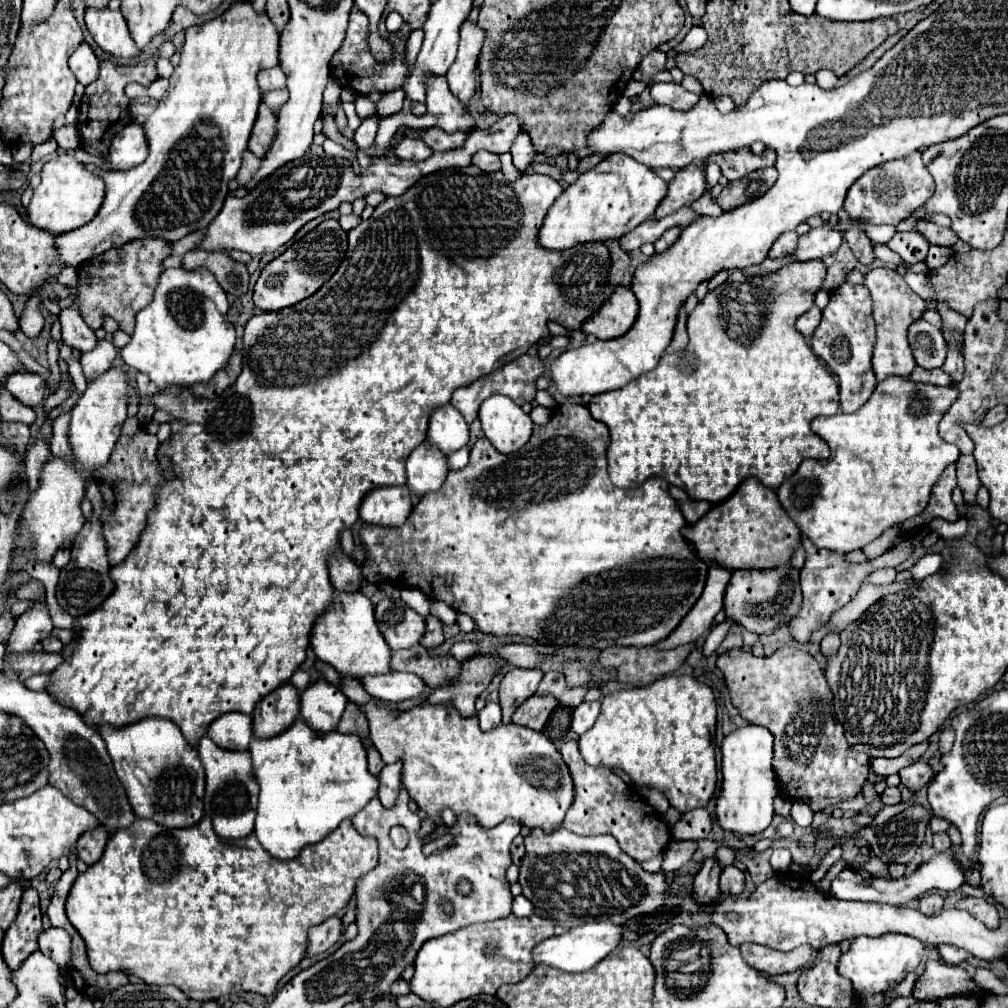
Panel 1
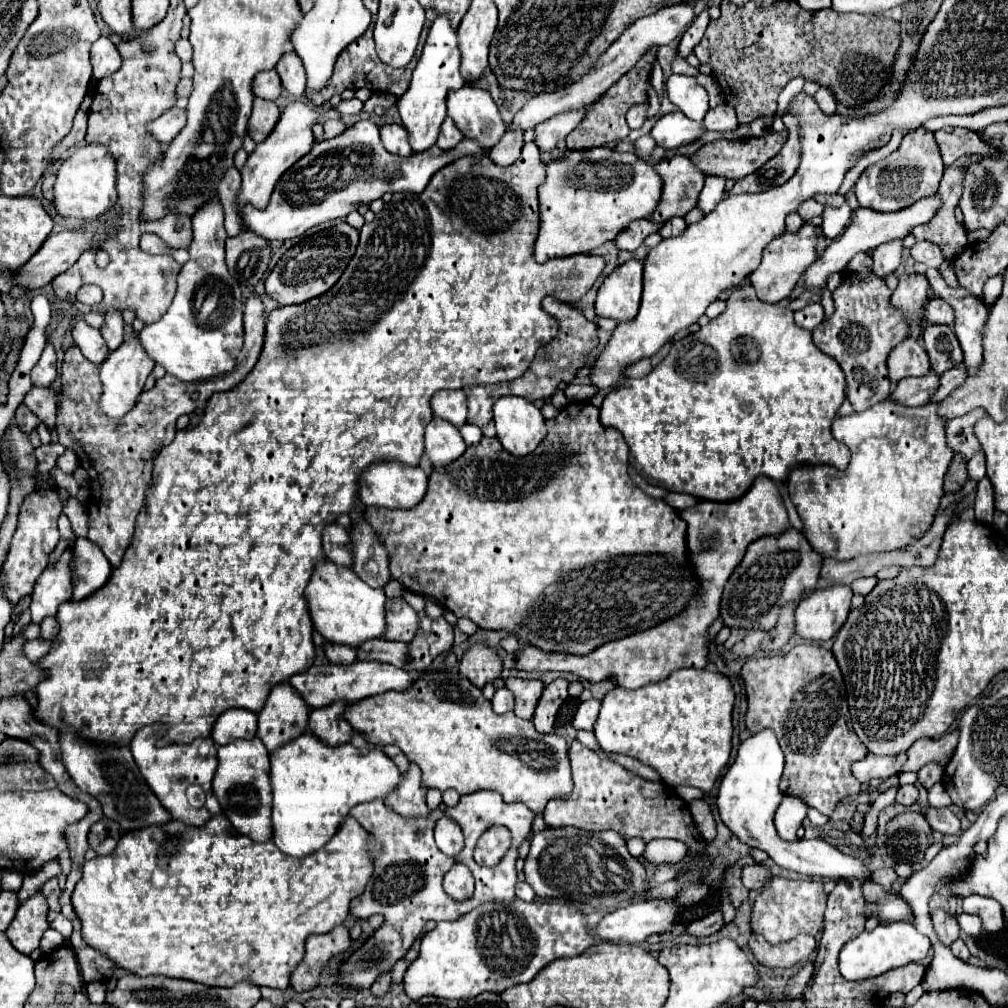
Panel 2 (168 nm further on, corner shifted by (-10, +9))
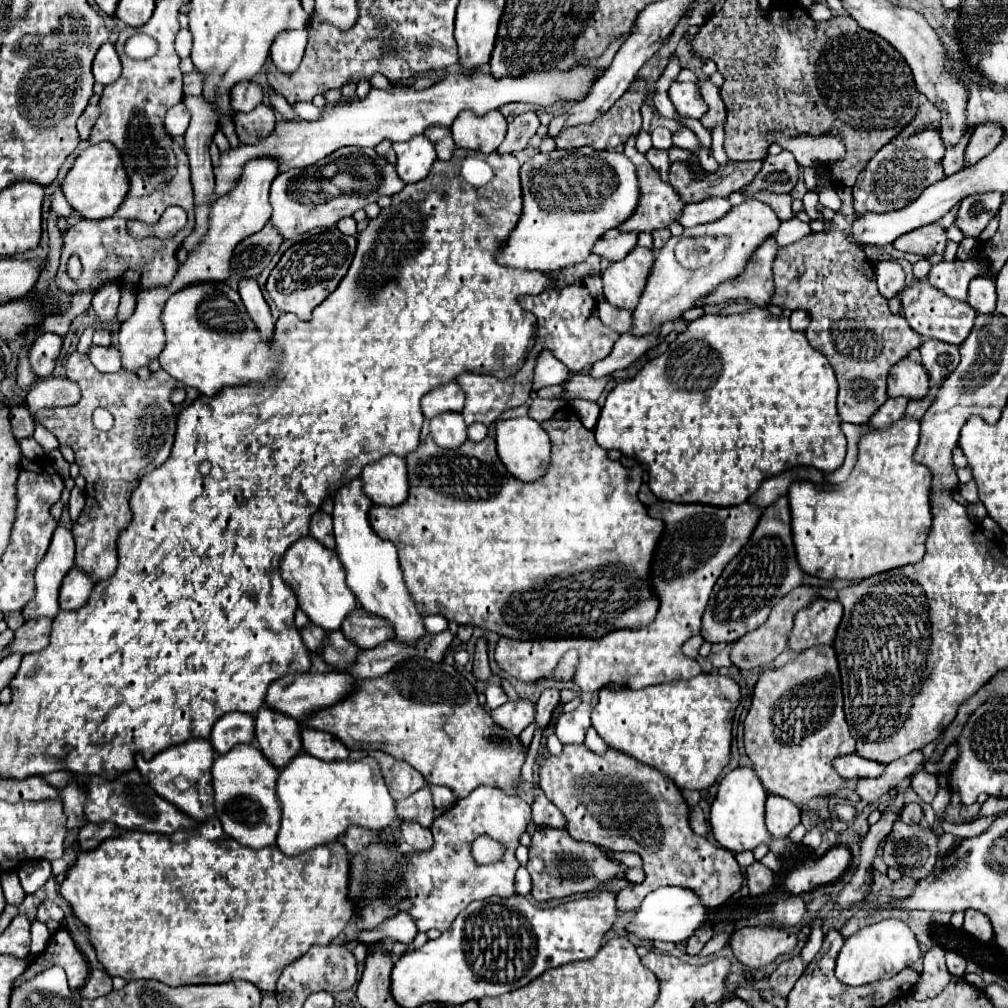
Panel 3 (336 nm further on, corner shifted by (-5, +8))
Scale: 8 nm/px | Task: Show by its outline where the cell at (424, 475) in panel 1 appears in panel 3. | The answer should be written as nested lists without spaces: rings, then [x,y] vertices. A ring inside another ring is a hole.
[[[443,413],[429,419],[429,435],[433,437],[437,447],[455,449],[461,447],[467,439],[467,425],[461,413]]]

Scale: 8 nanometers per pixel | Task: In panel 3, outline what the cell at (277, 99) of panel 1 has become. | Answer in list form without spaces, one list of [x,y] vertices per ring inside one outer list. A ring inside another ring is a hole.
[[[285,31],[271,45],[271,61],[281,73],[291,75],[297,71],[301,63],[305,45],[307,45],[307,31]]]

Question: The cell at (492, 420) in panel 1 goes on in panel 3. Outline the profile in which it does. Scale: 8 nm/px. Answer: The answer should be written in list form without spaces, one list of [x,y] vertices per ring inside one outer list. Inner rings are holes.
[[[529,415],[513,417],[513,419],[499,419],[495,433],[497,433],[495,437],[497,453],[511,475],[515,475],[521,481],[535,481],[547,471],[551,441],[549,441],[549,435],[543,431],[543,427],[535,419],[531,419]]]

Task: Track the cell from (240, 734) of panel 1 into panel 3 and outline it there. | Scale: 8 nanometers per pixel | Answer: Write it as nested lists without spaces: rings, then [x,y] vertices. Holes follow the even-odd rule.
[[[227,713],[227,715],[223,715],[223,719],[217,719],[209,741],[217,753],[227,753],[233,745],[251,743],[253,737],[255,737],[253,715]]]

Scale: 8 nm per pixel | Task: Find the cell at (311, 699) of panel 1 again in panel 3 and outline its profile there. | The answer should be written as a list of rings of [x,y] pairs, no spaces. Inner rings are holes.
[[[305,727],[301,731],[301,737],[303,737],[303,749],[309,755],[315,755],[315,757],[319,757],[323,761],[347,759],[349,757],[349,749],[339,739],[335,739],[329,733],[323,733],[323,731]]]

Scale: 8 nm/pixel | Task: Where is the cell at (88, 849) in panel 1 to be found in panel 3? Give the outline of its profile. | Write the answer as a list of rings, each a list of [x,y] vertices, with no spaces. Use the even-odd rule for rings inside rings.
[[[87,823],[79,831],[79,847],[81,849],[95,849],[109,837],[115,837],[119,827],[115,823]]]

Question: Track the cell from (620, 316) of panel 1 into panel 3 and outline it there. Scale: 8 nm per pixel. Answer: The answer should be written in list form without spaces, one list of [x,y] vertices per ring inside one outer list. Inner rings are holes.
[[[635,247],[625,259],[611,263],[601,275],[605,301],[619,309],[633,311],[643,293],[651,265],[653,251],[643,247]]]

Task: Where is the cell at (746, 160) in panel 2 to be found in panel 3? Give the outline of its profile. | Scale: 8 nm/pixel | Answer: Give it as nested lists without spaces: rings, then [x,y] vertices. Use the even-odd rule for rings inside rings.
[[[729,161],[727,165],[719,165],[715,173],[703,171],[699,179],[691,175],[689,163],[673,163],[669,169],[669,183],[681,195],[685,203],[695,203],[713,195],[727,197],[733,191],[743,189],[761,169],[763,161]]]

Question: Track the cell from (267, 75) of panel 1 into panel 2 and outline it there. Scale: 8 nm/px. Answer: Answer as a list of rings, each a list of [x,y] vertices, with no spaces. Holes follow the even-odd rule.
[[[266,70],[256,74],[256,78],[252,80],[252,92],[254,96],[264,100],[276,100],[282,92],[282,84],[276,70]]]

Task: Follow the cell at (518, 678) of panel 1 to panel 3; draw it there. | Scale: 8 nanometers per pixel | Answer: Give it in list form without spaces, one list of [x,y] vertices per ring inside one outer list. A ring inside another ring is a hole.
[[[517,697],[515,701],[507,701],[505,705],[491,711],[491,717],[497,725],[519,735],[535,717],[535,705],[527,697]]]

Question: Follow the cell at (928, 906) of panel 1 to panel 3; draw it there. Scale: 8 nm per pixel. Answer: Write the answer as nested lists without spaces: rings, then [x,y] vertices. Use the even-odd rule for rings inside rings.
[[[933,945],[923,957],[923,973],[913,987],[915,999],[929,999],[943,991],[949,983],[951,973],[945,967],[945,949],[941,945]]]

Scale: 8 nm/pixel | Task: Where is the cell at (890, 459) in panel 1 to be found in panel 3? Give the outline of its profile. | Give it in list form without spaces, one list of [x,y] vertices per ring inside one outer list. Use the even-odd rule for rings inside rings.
[[[903,417],[891,423],[887,429],[871,429],[863,425],[857,443],[857,463],[847,481],[833,489],[817,489],[811,481],[795,481],[789,487],[791,527],[793,537],[797,533],[797,559],[805,573],[823,581],[831,579],[865,579],[887,569],[919,563],[925,555],[925,539],[931,529],[931,483],[933,475],[929,467],[923,467],[913,459],[919,443],[919,421]]]

